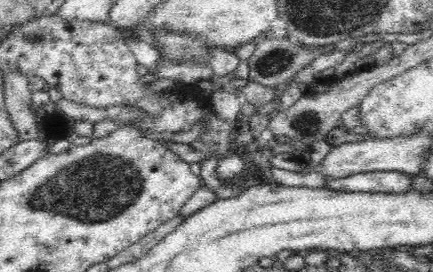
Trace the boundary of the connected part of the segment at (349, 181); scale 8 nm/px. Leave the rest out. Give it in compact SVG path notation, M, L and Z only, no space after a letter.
M373 171L339 179L325 179L325 184L343 192L407 193L412 189L411 177L410 174L397 171Z

